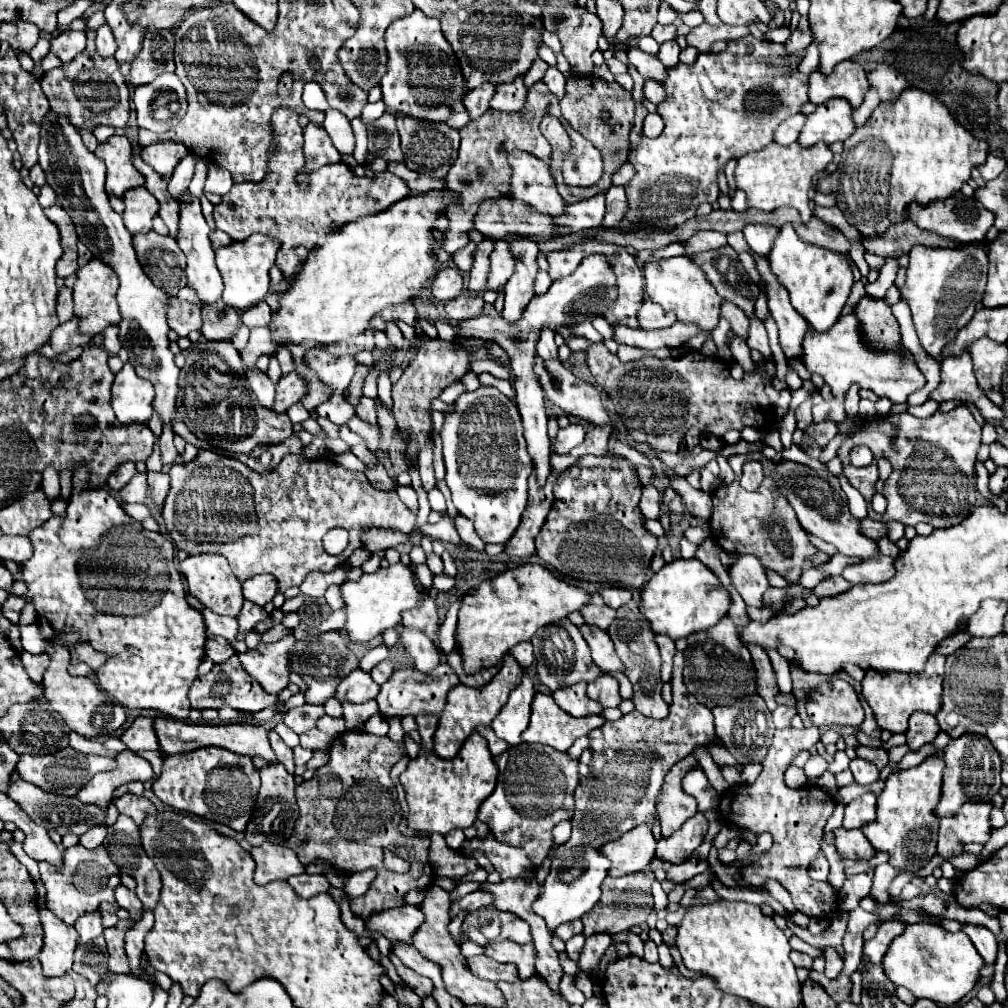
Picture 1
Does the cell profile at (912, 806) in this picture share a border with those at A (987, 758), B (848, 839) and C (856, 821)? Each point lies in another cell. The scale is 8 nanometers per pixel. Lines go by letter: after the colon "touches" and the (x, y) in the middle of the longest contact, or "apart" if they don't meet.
A: touches (941, 785)
B: touches (867, 840)
C: touches (874, 816)

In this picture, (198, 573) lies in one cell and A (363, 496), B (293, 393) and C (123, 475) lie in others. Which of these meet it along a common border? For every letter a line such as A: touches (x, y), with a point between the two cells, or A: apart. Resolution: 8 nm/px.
A: touches (225, 558)
B: apart
C: apart

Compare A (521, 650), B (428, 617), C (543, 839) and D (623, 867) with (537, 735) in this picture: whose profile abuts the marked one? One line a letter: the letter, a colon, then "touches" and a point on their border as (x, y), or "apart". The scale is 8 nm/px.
A: apart
B: apart
C: touches (544, 745)
D: apart

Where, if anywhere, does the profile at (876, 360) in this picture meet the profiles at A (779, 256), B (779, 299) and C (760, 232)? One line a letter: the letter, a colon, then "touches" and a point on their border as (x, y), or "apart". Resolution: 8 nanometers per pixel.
A: touches (827, 329)
B: touches (802, 343)
C: apart

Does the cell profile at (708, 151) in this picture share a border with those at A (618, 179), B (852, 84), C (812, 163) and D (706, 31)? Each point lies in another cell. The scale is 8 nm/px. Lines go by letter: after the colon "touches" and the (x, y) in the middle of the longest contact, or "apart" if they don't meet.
A: touches (633, 175)
B: touches (807, 88)
C: touches (754, 151)
D: touches (739, 37)

